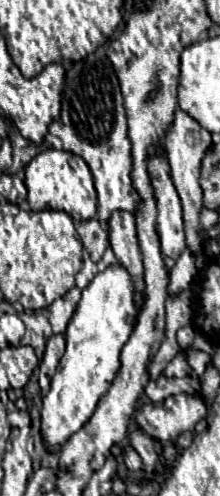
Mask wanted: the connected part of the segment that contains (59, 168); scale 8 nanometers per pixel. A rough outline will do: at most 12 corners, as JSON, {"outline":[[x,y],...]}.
{"outline":[[40,152],[24,184],[34,212],[96,216],[90,168],[72,152]]}

